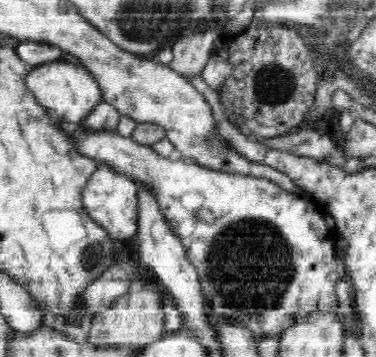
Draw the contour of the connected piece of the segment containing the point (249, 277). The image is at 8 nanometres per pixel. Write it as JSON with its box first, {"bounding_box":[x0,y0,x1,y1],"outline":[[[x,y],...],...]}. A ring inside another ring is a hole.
{"bounding_box":[76,132,347,339],"outline":[[[86,132],[82,137],[76,136],[76,141],[82,153],[128,176],[154,197],[162,218],[182,243],[186,258],[200,273],[202,289],[215,317],[230,326],[248,330],[257,339],[278,337],[306,316],[316,313],[337,315],[336,286],[338,282],[347,280],[347,268],[344,261],[336,258],[336,234],[326,226],[323,210],[312,199],[294,196],[274,182],[262,178],[220,173],[198,162],[186,164],[182,160],[170,160],[158,154],[151,145],[140,144],[118,132]],[[202,208],[214,214],[212,224],[195,215]]]}

